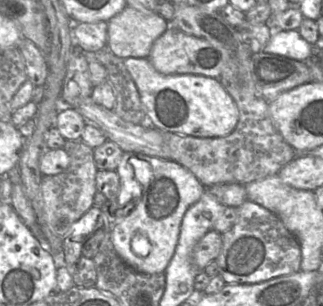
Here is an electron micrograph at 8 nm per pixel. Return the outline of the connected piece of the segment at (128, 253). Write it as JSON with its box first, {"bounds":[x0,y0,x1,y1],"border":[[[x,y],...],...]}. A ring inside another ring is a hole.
{"bounds":[111,152,206,273],"border":[[[124,152],[116,172],[120,178],[117,202],[123,219],[111,229],[114,248],[120,258],[137,272],[164,273],[178,243],[182,218],[206,188],[179,163],[142,153]]]}

